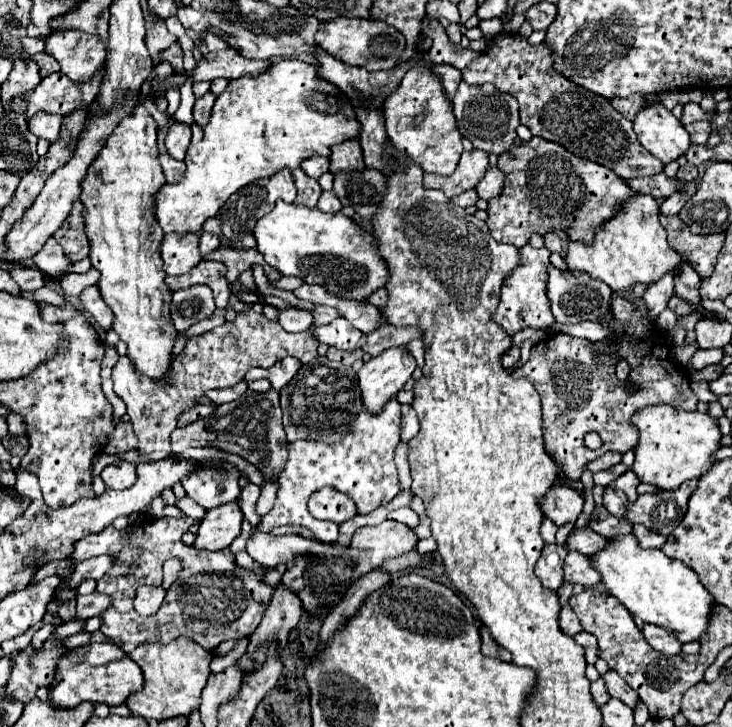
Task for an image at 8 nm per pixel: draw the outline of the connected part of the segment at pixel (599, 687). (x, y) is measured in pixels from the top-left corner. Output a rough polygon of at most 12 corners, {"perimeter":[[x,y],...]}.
{"perimeter":[[602,677],[592,683],[592,697],[596,705],[610,699]]}

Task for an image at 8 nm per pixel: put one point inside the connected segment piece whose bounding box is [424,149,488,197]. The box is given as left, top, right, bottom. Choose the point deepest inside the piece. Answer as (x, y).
(472, 165)

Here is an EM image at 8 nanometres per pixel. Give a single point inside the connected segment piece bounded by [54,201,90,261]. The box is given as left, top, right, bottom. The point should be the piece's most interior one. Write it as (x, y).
(71, 236)

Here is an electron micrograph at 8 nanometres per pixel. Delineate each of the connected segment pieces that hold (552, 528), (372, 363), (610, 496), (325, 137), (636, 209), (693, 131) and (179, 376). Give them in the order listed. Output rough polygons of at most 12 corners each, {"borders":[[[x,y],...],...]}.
{"borders":[[[543,519],[540,533],[546,545],[555,543],[558,527]],[[388,349],[356,373],[372,415],[412,377],[416,361]],[[614,487],[604,489],[604,507],[612,515],[626,513],[626,495]],[[276,59],[214,101],[186,173],[156,193],[164,233],[254,179],[358,137],[316,65]],[[636,193],[562,259],[628,291],[676,273],[658,203]],[[708,121],[684,125],[694,145],[706,143],[712,131]],[[248,309],[188,339],[154,383],[114,365],[148,459],[172,453],[176,417],[286,355],[310,363],[312,329],[288,333]]]}

